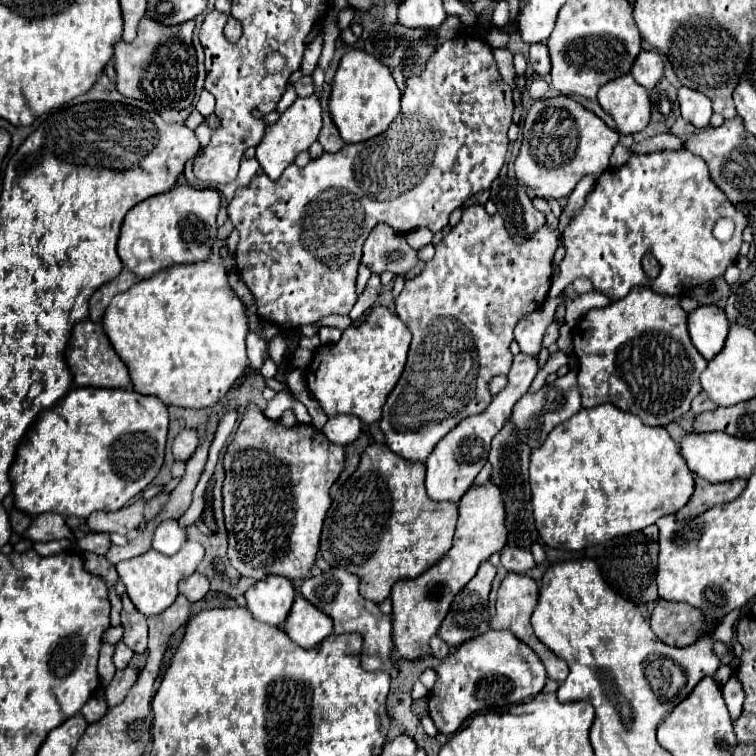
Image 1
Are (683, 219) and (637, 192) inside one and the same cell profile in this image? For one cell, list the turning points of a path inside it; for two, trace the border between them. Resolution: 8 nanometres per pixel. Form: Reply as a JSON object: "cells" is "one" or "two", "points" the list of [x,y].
{"cells":"one","points":[[682,223],[669,213]]}

